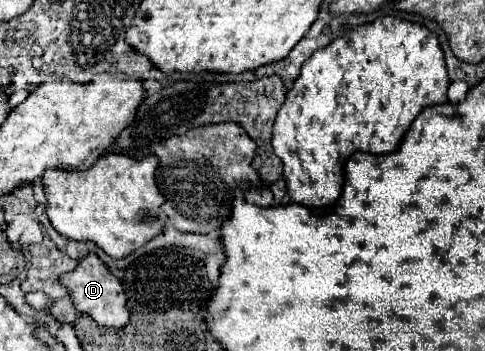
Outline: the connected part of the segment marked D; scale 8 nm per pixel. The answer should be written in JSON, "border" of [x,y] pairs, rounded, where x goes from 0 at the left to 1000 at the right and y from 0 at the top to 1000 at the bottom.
{"border":[[[184,718],[179,729],[171,729],[171,741],[163,741],[159,764],[146,775],[134,775],[122,803],[142,826],[146,838],[146,860],[163,889],[179,889],[200,923],[221,929],[221,934],[254,934],[266,912],[266,889],[258,877],[262,866],[262,843],[254,832],[254,809],[221,769],[221,758],[212,752],[212,741]]]}

